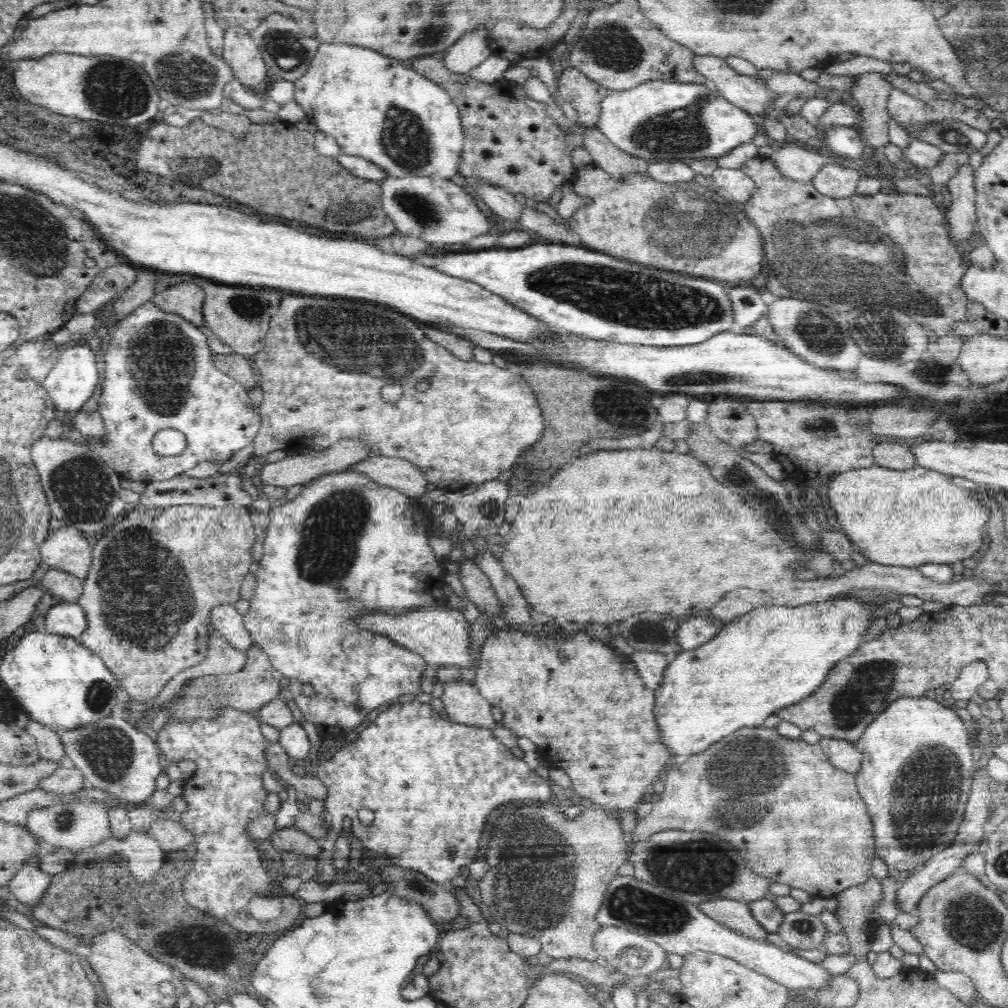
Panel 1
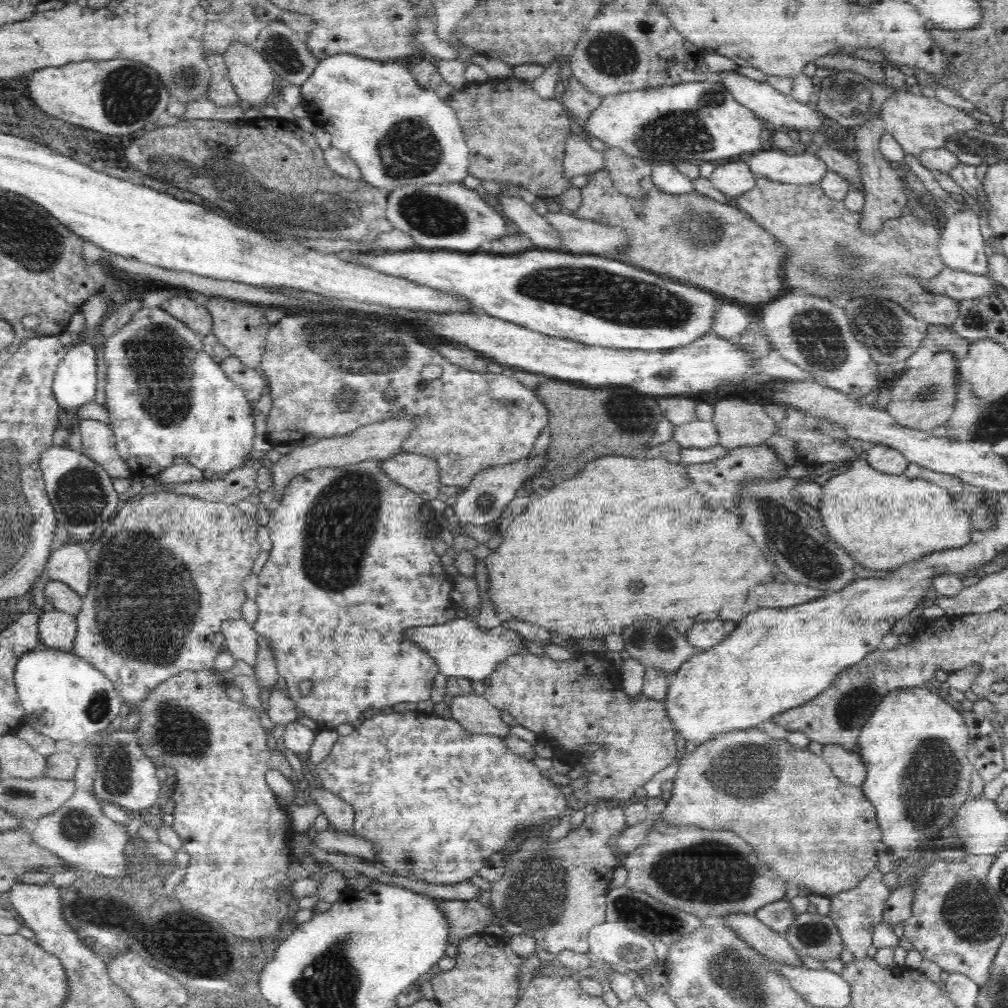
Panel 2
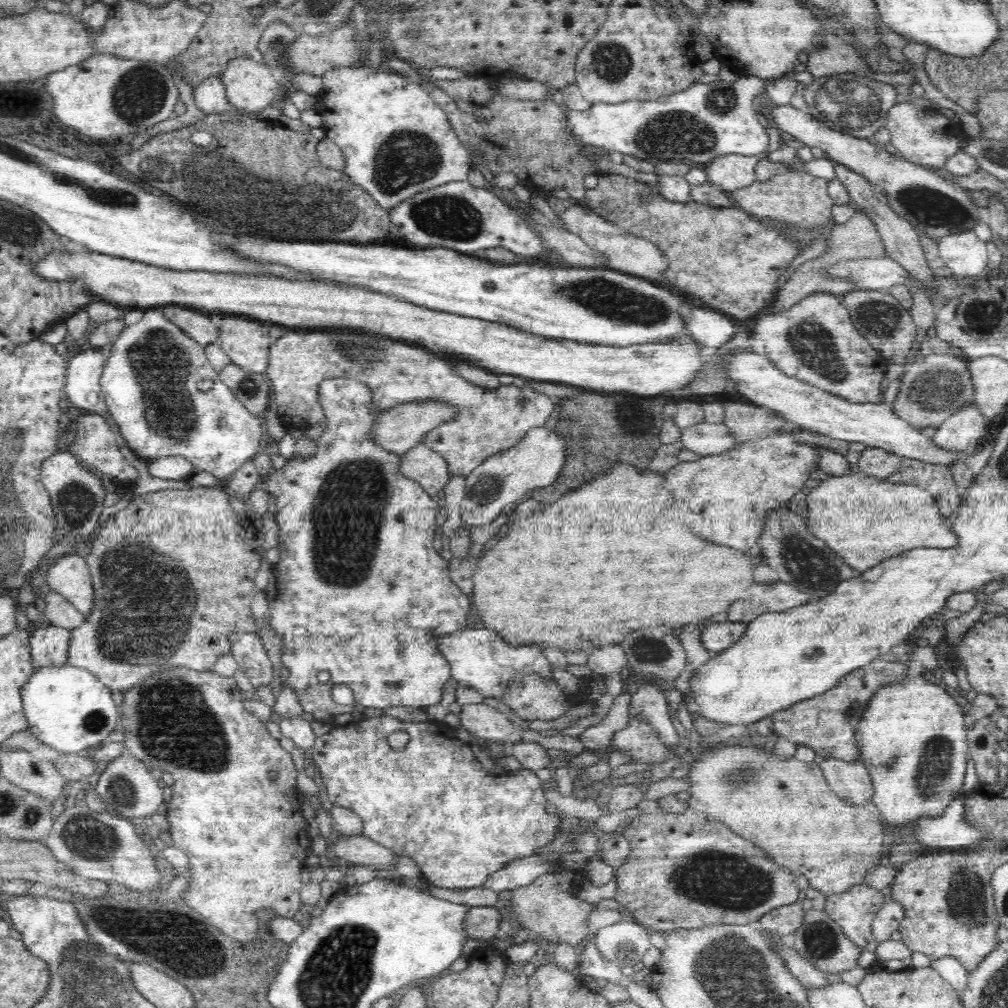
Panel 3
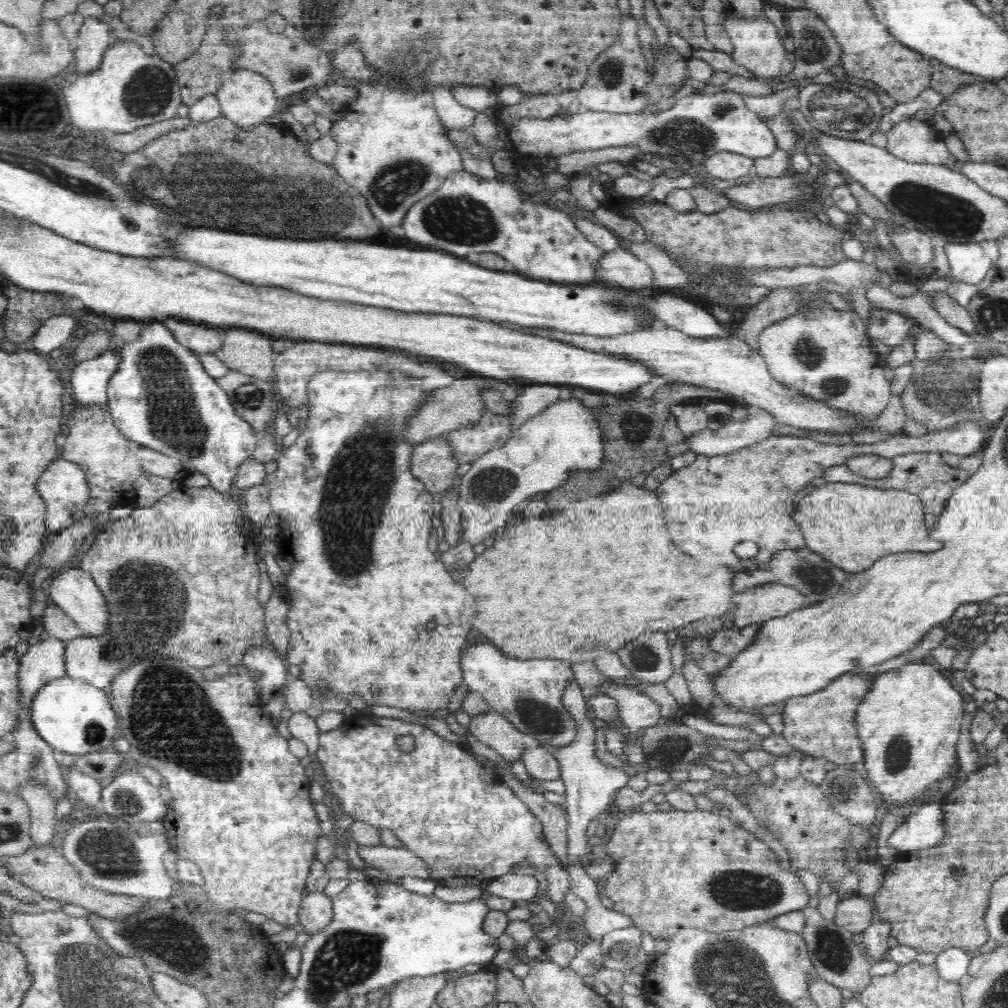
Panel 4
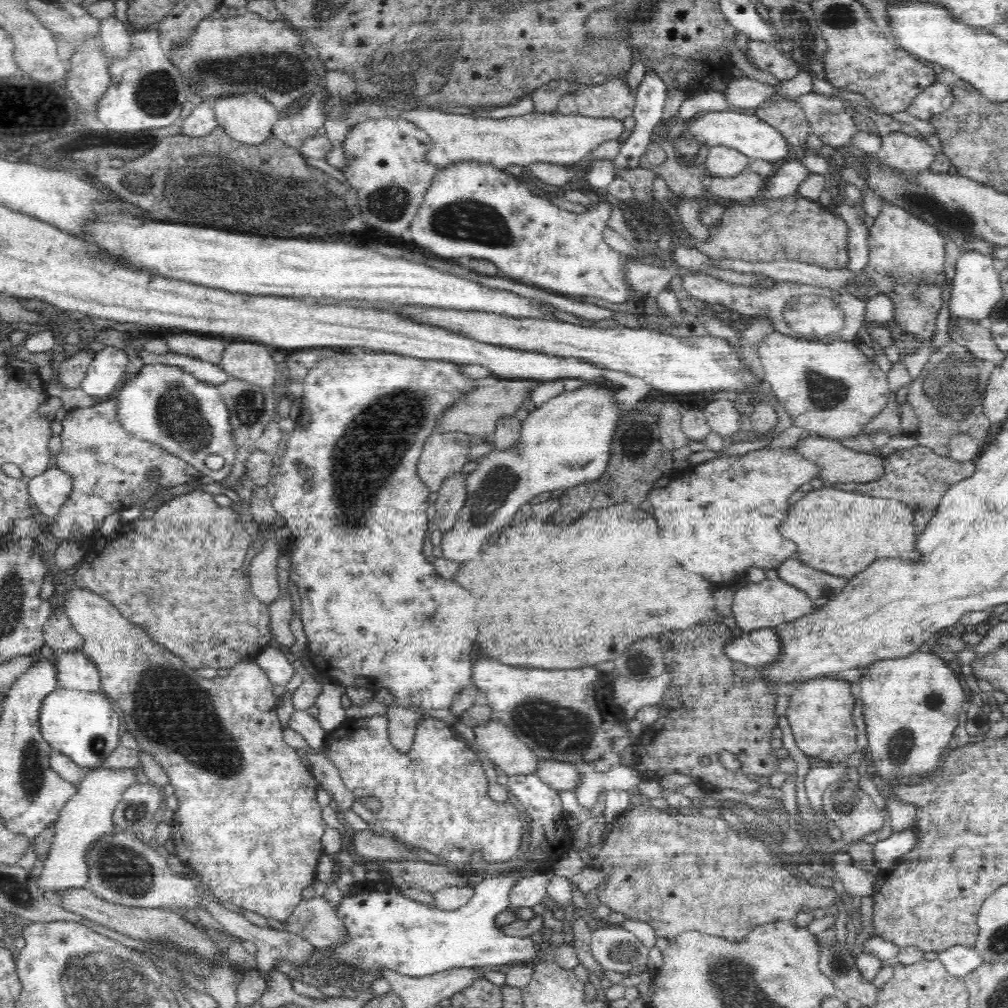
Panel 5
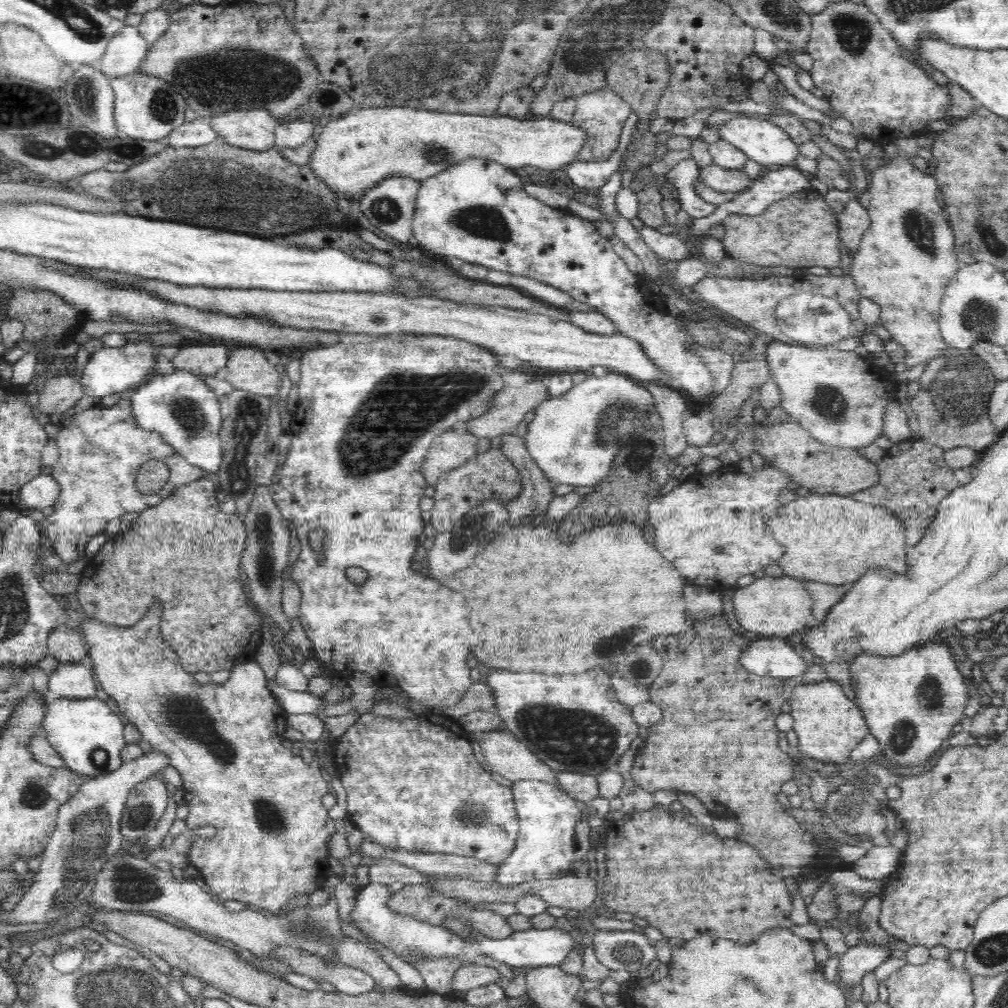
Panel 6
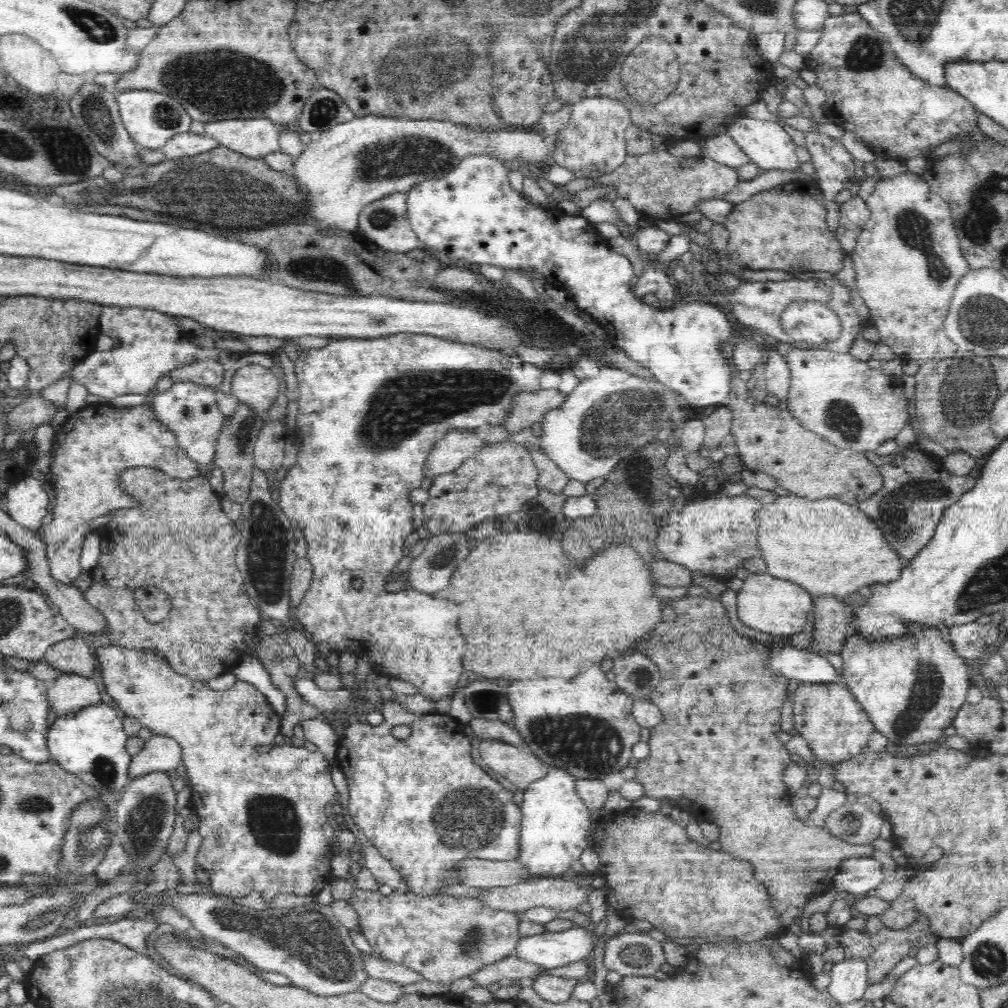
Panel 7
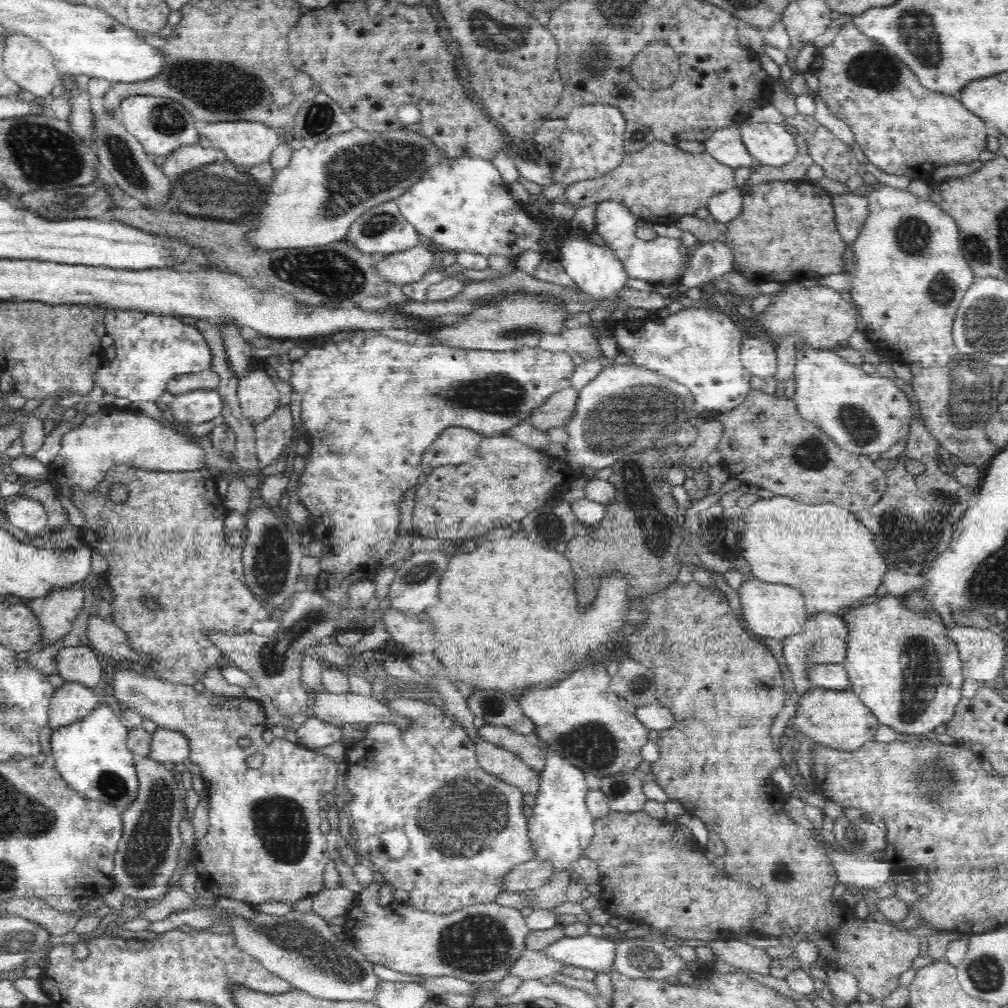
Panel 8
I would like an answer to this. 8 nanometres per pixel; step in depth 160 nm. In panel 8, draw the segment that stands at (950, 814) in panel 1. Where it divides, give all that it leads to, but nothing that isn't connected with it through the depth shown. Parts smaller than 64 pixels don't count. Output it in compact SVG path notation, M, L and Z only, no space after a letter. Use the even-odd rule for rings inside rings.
M886 594L875 603L854 606L842 616L848 627L847 654L842 667L848 673L850 689L878 722L900 733L904 739L913 739L952 720L962 698L960 688L965 678L958 648L947 636L948 629L943 623L934 622L929 614L912 612L904 601L903 596Z

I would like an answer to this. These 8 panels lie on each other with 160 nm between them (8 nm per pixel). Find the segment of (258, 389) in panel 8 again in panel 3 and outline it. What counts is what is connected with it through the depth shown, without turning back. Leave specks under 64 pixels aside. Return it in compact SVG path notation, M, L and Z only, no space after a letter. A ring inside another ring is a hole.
M220 315L216 321L222 351L230 357L232 363L255 373L265 372L270 345L278 336L286 334L282 325L236 315Z

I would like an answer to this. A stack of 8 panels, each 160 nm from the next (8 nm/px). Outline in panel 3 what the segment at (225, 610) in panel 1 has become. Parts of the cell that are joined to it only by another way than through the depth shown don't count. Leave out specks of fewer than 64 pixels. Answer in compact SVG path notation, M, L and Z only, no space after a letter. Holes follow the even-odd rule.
M234 632L229 636L231 654L256 689L274 682L274 666L255 632Z

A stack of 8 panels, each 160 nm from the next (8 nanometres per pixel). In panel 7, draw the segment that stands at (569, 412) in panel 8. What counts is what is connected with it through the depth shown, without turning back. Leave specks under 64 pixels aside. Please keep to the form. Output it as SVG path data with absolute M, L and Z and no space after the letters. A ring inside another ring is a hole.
M538 389L537 391L522 391L513 396L513 408L509 415L498 424L508 432L516 433L528 428L534 422L542 420L548 410L558 408L567 395L558 389Z

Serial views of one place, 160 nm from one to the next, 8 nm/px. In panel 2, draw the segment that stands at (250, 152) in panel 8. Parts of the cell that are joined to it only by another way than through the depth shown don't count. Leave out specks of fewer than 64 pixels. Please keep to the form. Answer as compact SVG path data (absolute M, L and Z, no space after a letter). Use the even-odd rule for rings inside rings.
M234 43L230 45L224 52L224 62L228 69L230 82L234 85L236 94L248 106L261 107L265 104L266 99L274 90L274 75L270 64L262 58L258 51L251 46L242 45L242 43Z

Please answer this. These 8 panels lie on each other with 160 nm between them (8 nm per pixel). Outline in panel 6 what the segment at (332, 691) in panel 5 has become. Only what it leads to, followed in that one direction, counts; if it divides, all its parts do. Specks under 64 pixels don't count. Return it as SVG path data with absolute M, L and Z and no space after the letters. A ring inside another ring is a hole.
M275 681L269 682L268 688L287 714L317 715L318 712L327 708L327 703L322 698L313 696L306 691L291 691L278 685Z

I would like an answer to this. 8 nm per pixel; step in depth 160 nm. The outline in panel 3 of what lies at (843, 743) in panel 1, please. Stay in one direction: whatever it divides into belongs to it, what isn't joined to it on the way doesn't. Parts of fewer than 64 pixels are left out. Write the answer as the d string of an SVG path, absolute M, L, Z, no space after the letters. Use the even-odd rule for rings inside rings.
M830 757L820 767L830 789L846 803L861 807L871 801L874 791L871 777L860 759L844 761Z

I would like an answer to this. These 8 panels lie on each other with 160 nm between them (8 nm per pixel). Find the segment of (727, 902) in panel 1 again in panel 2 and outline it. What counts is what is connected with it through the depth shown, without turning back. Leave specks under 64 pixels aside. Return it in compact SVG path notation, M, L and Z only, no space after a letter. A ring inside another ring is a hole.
M729 914L720 922L732 929L748 946L763 956L778 963L786 963L792 967L802 967L800 954L790 946L783 933L773 931L763 924L755 914Z

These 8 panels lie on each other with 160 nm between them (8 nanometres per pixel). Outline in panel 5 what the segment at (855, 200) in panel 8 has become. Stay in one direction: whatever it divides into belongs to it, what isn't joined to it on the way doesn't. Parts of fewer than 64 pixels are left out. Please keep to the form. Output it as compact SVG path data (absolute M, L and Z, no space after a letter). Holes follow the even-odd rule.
M843 200L836 209L849 227L848 238L846 238L849 258L844 267L854 272L860 271L867 266L869 260L869 231L864 220L860 218L858 212L848 200Z

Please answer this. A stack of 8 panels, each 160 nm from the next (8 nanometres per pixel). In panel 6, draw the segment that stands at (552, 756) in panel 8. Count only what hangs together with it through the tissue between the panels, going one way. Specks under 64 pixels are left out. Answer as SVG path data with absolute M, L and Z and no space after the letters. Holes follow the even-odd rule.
M520 780L514 783L507 783L513 792L515 809L519 816L519 833L516 846L512 854L498 867L495 881L502 886L514 886L534 879L546 879L558 877L571 872L577 864L574 852L576 852L576 832L574 826L579 823L582 810L576 807L576 800L568 796L555 784L538 780Z

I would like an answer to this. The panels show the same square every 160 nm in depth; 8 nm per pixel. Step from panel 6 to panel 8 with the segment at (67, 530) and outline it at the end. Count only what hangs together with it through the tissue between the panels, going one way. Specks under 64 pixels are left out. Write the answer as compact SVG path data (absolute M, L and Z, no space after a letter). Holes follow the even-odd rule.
M112 403L104 405L95 415L88 415L83 422L66 432L62 436L61 448L55 456L53 463L48 467L48 482L66 498L72 498L70 488L77 486L83 492L94 492L97 487L103 487L108 478L108 472L114 465L124 463L134 468L148 471L198 471L206 466L204 449L200 448L193 440L184 437L172 427L164 426L162 422L146 414L134 410L120 409ZM80 583L69 587L52 589L48 595L26 600L40 627L43 630L43 642L47 646L56 644L72 628L72 622L83 607L84 588Z

